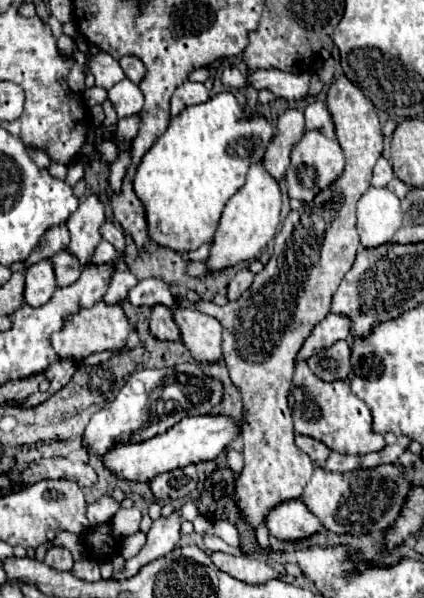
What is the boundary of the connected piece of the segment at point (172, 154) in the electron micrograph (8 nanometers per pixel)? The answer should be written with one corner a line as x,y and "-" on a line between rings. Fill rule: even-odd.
230,92
188,106
172,118
168,130
144,154
134,176
134,192
144,204
150,240
174,252
190,252
210,242
226,202
244,186
248,166
264,158
274,130
264,116
242,120
242,108

